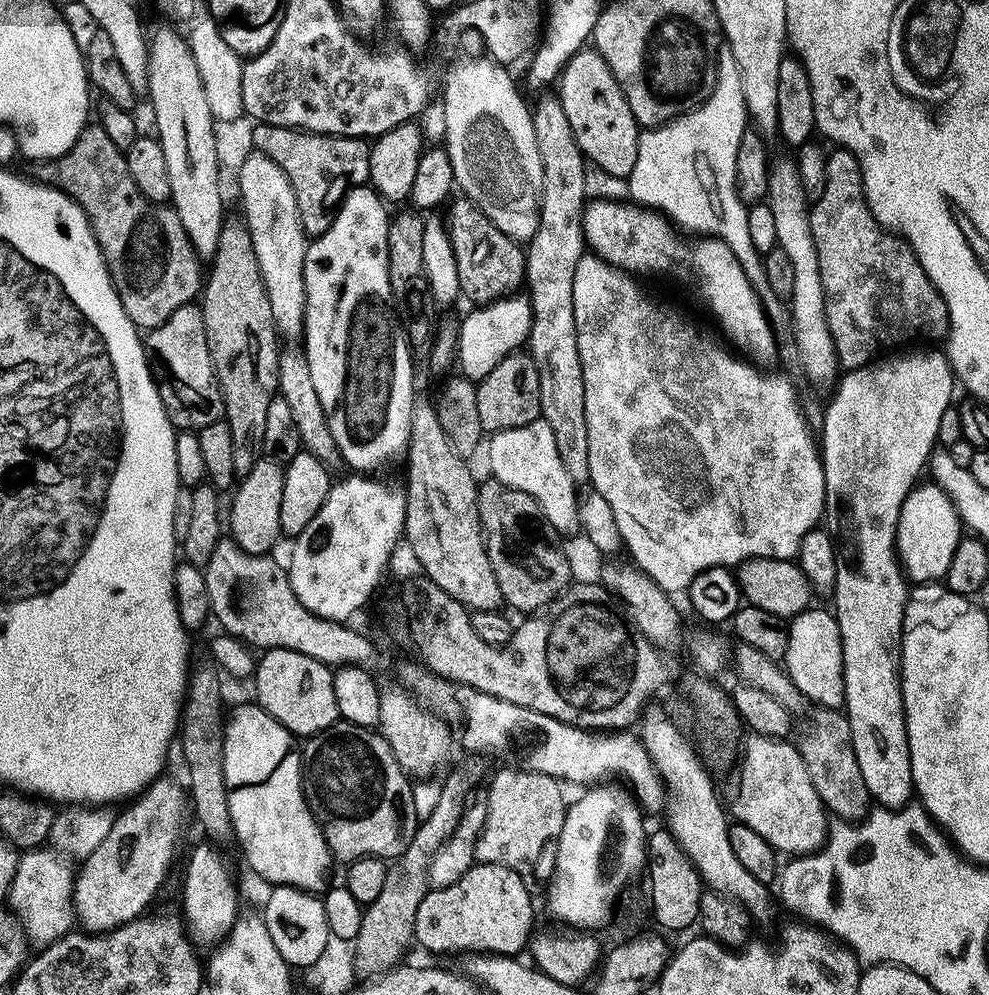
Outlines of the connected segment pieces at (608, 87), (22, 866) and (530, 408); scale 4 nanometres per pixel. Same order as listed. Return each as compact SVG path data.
M594 50L574 53L558 77L558 95L585 161L606 170L606 174L629 176L634 170L634 162L638 162L641 129L603 58Z
M48 846L25 851L17 859L6 904L24 928L29 945L37 949L43 950L73 931L72 888L76 877L72 868L68 860Z
M527 351L511 352L486 378L476 384L478 398L478 422L485 433L501 432L518 426L532 424L540 419L540 399L538 398L538 366L534 366Z

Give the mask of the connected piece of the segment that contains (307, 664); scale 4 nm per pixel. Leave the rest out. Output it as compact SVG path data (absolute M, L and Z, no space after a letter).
M270 648L255 661L255 703L276 719L293 737L307 738L326 730L336 723L336 699L334 698L334 672L331 667L298 650Z

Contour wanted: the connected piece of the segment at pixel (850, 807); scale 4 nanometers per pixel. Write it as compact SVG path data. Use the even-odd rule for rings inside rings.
M835 708L811 709L808 723L800 732L798 747L802 762L806 762L806 774L818 790L818 798L833 817L859 822L870 811L870 797L866 790L866 781L862 779L862 770L858 770L858 758L854 758L854 738L850 734L850 722L843 711Z

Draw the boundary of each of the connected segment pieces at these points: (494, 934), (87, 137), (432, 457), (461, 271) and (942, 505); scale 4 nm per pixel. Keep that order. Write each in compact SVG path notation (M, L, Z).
M476 862L462 878L445 888L432 888L418 907L415 943L428 952L464 952L463 954L491 954L515 957L529 947L534 935L532 928L532 896L525 877L497 864Z
M99 122L89 123L74 142L74 146L66 154L56 160L46 160L34 173L39 183L47 184L64 192L79 208L88 215L92 225L92 233L104 255L104 264L116 288L118 298L130 318L130 322L140 330L151 330L162 326L174 310L193 303L202 292L202 274L200 278L201 257L197 256L186 230L182 230L182 222L175 208L168 204L153 204L134 186L134 178L130 178L130 166L126 166L124 152L110 140L106 130Z
M418 396L412 404L407 460L403 537L422 566L423 575L461 607L471 611L497 611L503 605L503 596L485 550L477 508L477 481L474 482L465 459L452 450L438 422L435 405L424 396Z
M467 198L453 199L452 213L446 219L448 237L454 250L454 262L458 266L458 282L463 299L473 300L473 305L490 304L504 296L511 296L525 283L525 249L512 240L488 215Z
M924 483L913 488L902 502L896 527L896 559L905 577L916 586L943 581L962 538L962 521L952 499L937 484Z

